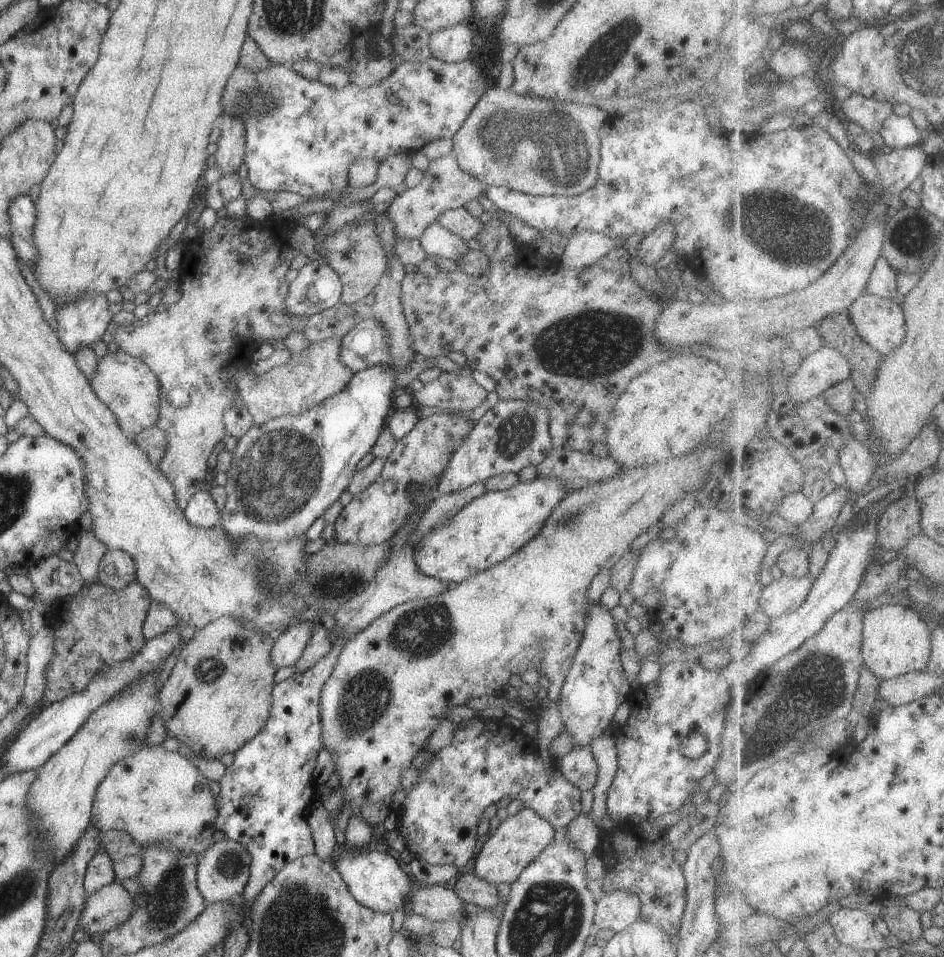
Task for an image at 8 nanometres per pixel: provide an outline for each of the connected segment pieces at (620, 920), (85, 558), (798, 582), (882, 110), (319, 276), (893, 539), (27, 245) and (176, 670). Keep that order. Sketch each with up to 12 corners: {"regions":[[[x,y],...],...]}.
{"regions":[[[628,891],[597,897],[595,930],[626,930],[640,920],[641,902]],[[80,529],[74,553],[84,582],[95,583],[107,548]],[[785,574],[763,592],[759,623],[799,611],[815,581]],[[858,93],[843,102],[850,120],[882,132],[891,102]],[[323,257],[289,284],[291,315],[311,317],[340,303],[343,288]],[[904,496],[882,514],[882,548],[902,552],[924,532],[920,499]],[[28,195],[9,206],[10,240],[17,260],[32,270],[38,258],[37,219]],[[221,616],[159,692],[167,736],[220,761],[262,730],[273,636]]]}

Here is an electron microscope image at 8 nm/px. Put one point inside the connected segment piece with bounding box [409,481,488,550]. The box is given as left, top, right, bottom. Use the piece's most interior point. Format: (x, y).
(440, 510)

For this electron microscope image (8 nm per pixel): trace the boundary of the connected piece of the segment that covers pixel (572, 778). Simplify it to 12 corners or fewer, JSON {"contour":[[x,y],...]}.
{"contour":[[588,747],[558,759],[560,772],[581,792],[597,779]]}

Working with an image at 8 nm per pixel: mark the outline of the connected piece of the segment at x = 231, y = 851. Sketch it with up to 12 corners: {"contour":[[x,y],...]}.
{"contour":[[232,839],[197,858],[208,905],[243,894],[251,856]]}

